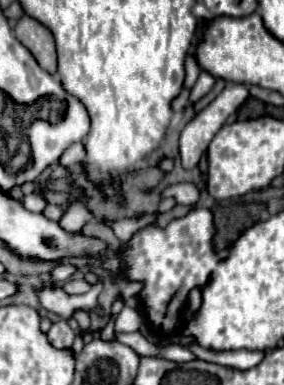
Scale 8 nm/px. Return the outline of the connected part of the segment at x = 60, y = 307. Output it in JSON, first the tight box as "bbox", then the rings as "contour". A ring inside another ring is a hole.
{"bbox":[37,281,103,319],"contour":[[[97,281],[93,285],[93,289],[89,293],[85,293],[85,295],[69,295],[61,287],[51,285],[51,287],[37,289],[37,297],[39,297],[41,307],[45,307],[47,311],[57,313],[63,319],[69,319],[75,309],[91,311],[95,307],[95,303],[97,303],[97,297],[99,297],[101,289],[103,289],[103,283]]]}

